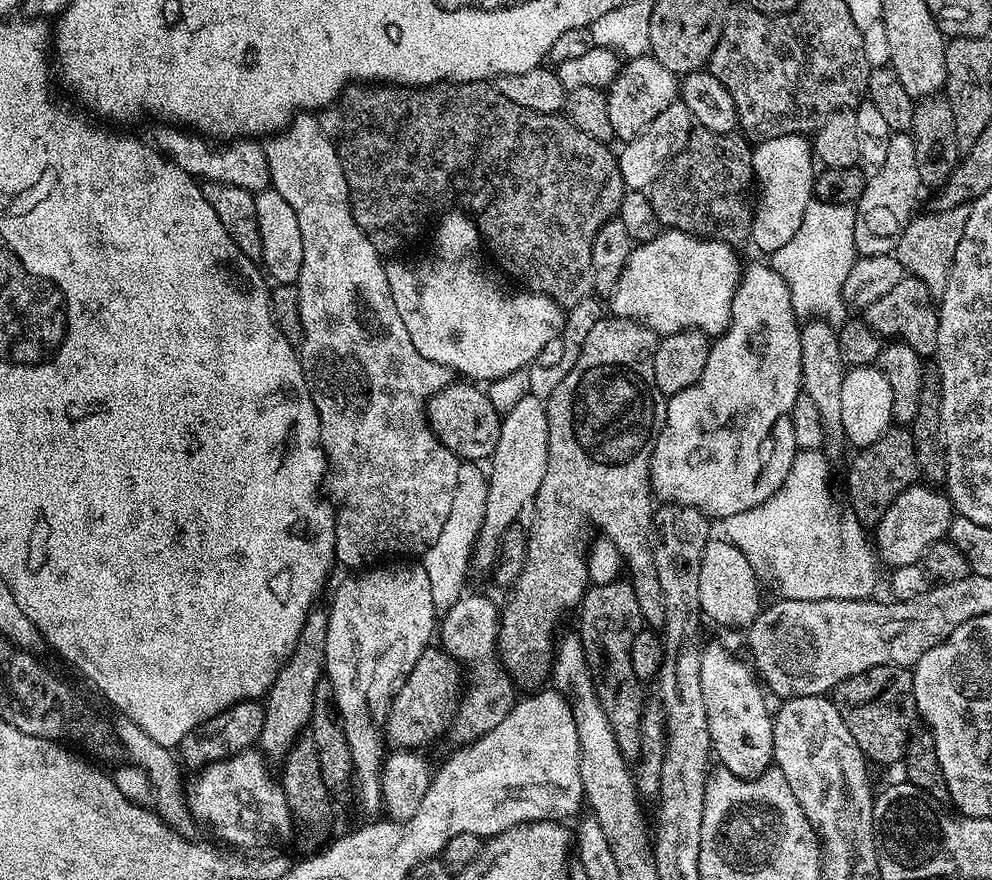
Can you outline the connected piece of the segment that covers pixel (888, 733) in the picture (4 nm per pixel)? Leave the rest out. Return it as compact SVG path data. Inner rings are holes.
M874 666L843 680L831 693L842 722L850 726L854 742L873 765L899 765L906 754L906 742L918 720L912 673L902 666Z

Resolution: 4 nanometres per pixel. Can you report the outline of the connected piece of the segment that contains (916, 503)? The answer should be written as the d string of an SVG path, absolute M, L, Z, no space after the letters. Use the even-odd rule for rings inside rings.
M913 486L898 494L890 510L886 510L874 529L874 547L879 559L883 563L885 560L892 568L921 563L930 545L936 540L945 539L948 527L952 525L954 509L947 495L932 486L920 487Z

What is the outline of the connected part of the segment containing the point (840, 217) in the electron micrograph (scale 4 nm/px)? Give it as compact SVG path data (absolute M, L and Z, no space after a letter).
M813 199L802 214L798 234L794 234L782 250L770 253L772 269L788 283L797 317L825 320L837 330L849 319L850 308L844 303L842 286L846 282L846 274L850 274L850 266L854 266L858 259L854 246L855 229L856 209L853 205L824 204Z

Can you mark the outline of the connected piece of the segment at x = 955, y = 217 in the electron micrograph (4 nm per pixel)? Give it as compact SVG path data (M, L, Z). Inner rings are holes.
M965 203L954 210L945 212L928 210L925 216L913 215L906 230L900 236L900 241L896 243L894 255L898 258L898 262L902 262L905 273L921 280L926 290L930 290L933 298L943 296L950 282L954 250L958 250L958 242L962 242L962 230L966 226L968 209L969 205Z

